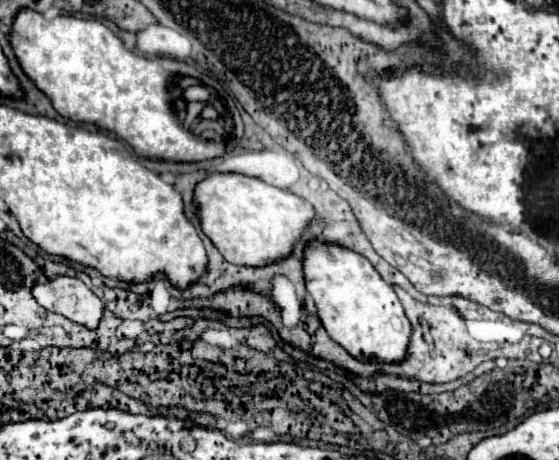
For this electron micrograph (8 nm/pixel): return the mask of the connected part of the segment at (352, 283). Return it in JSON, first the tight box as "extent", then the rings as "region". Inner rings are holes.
{"extent":[303,243,411,363],"region":[[[311,243],[305,251],[303,269],[307,291],[317,305],[325,331],[351,357],[379,363],[401,363],[407,357],[411,323],[393,285],[389,285],[363,255],[343,247]]]}

